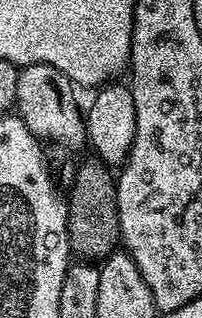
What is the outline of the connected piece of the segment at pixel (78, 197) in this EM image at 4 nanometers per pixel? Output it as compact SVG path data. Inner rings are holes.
M88 156L75 166L75 177L69 183L71 198L69 194L66 204L67 239L71 241L71 252L76 259L102 260L114 254L120 245L116 181L112 167L106 166L100 158Z

